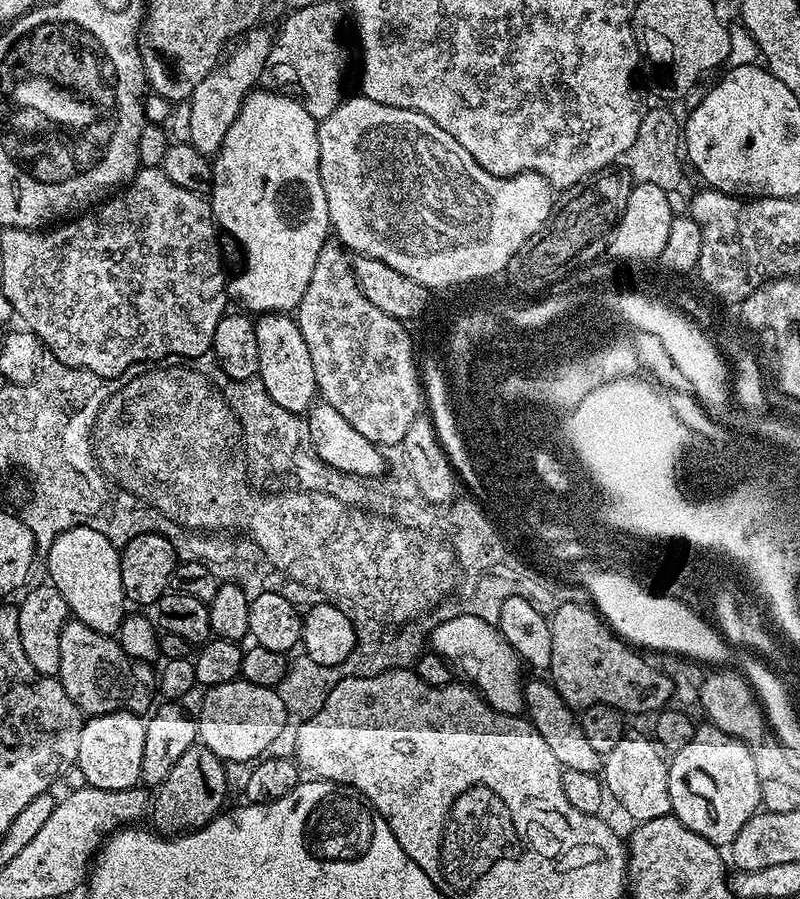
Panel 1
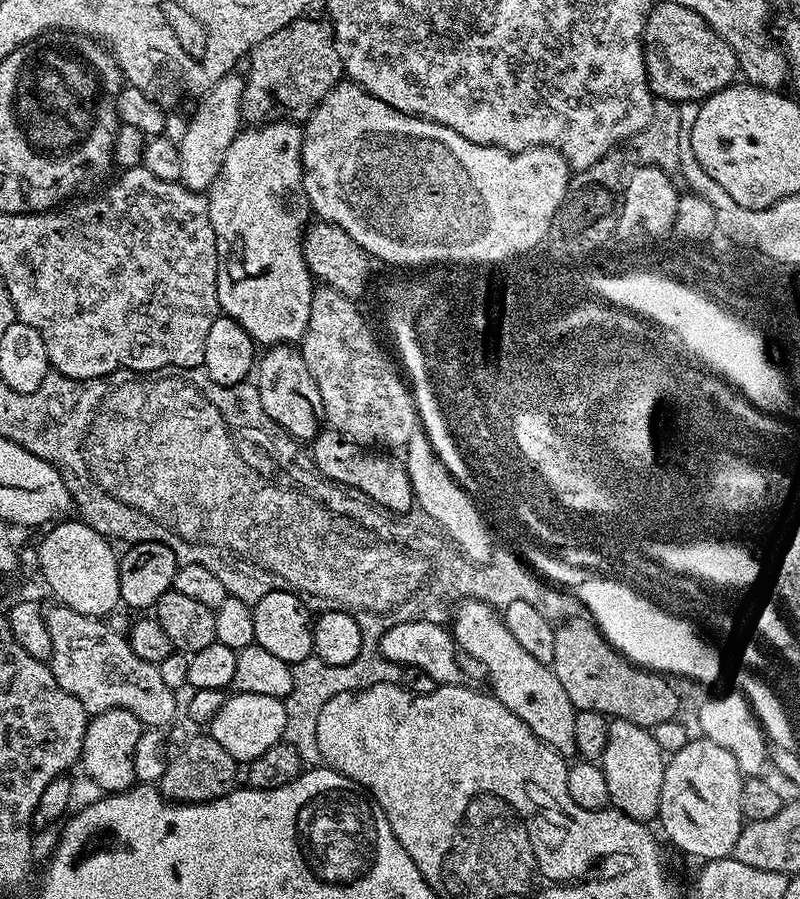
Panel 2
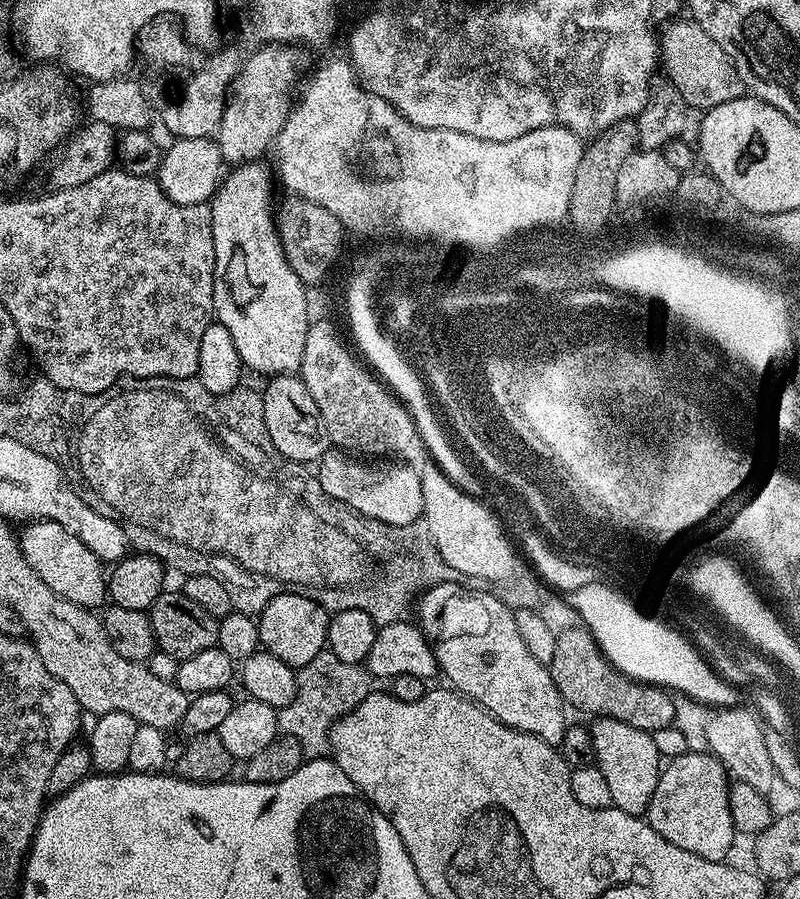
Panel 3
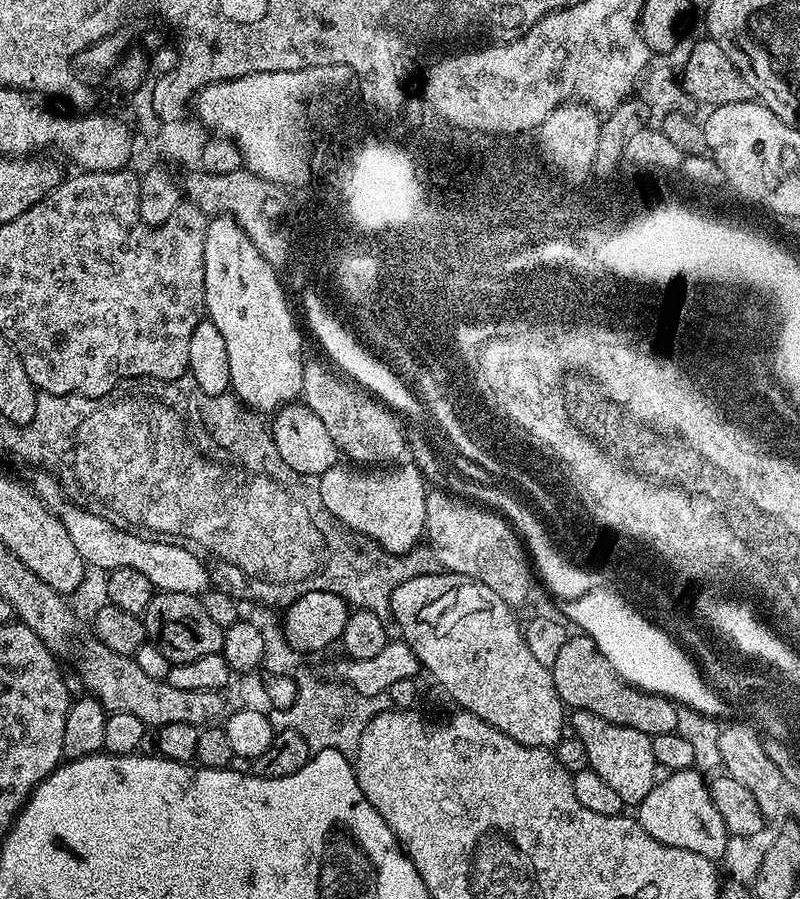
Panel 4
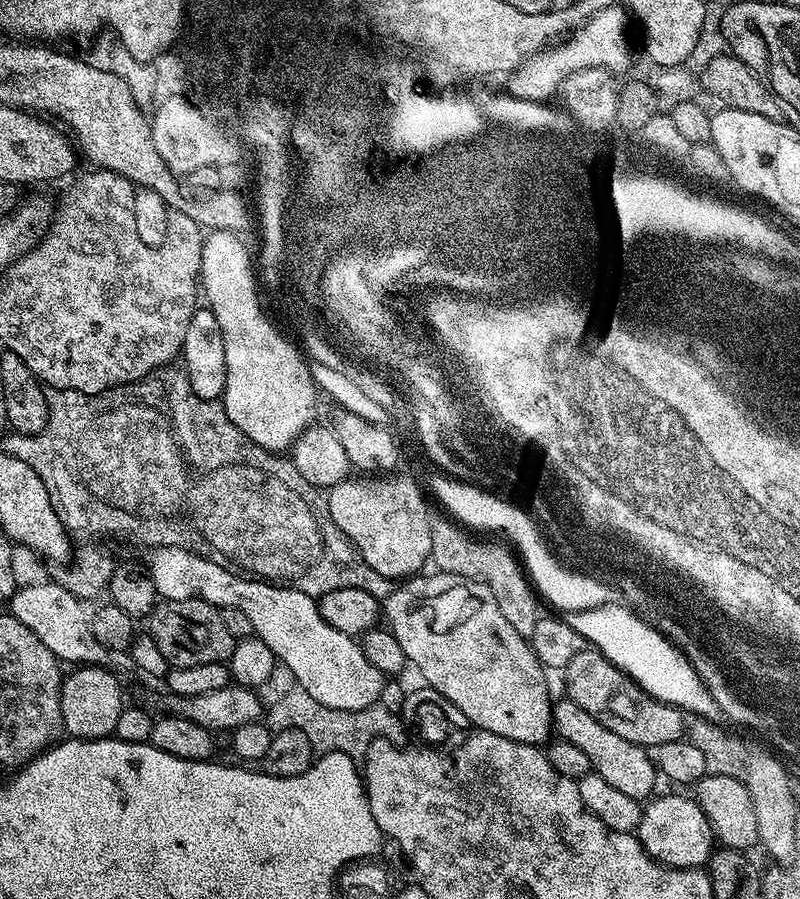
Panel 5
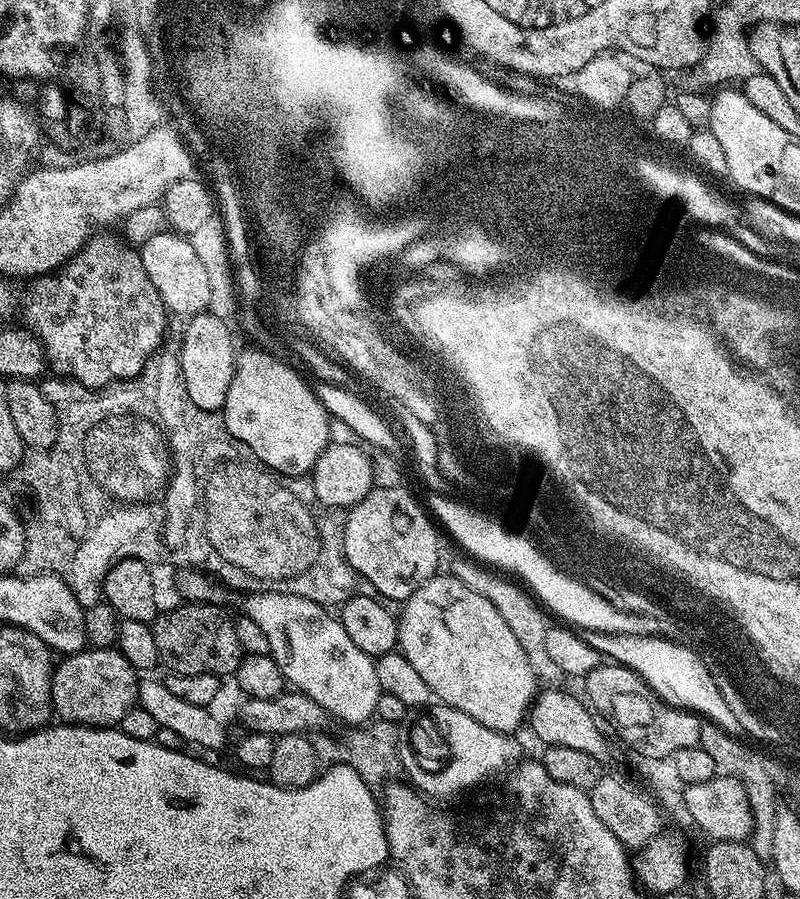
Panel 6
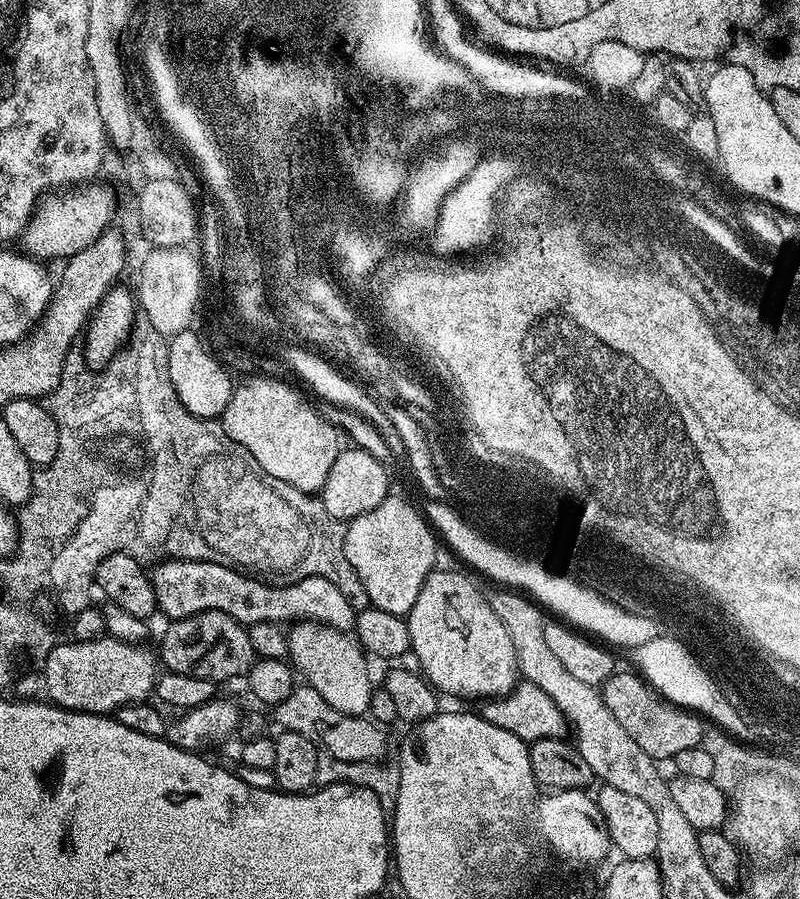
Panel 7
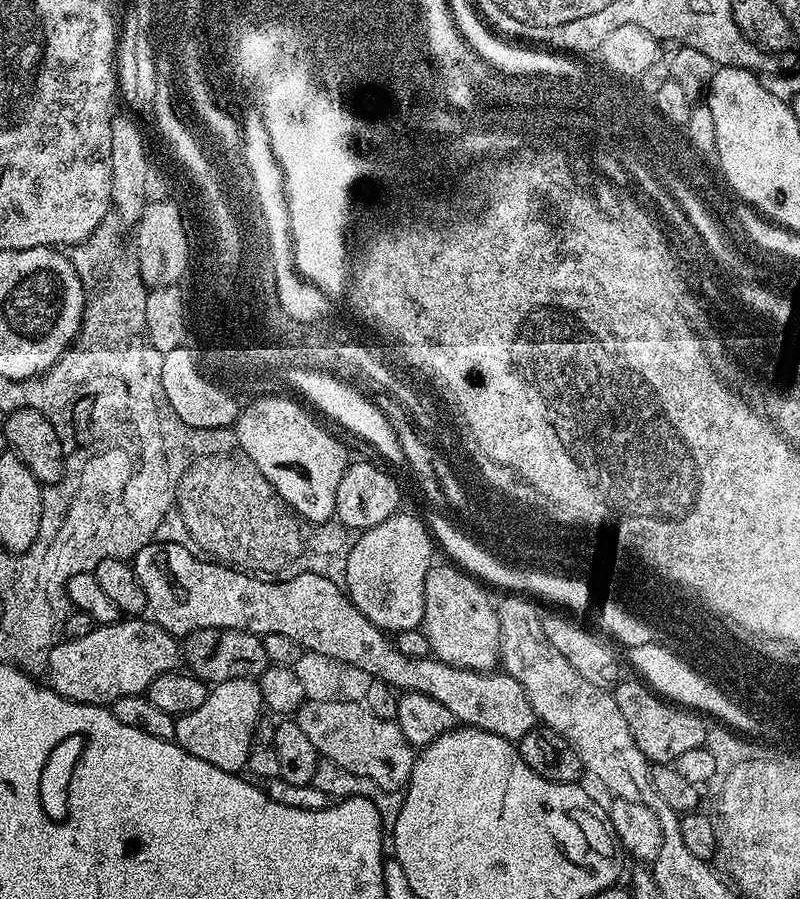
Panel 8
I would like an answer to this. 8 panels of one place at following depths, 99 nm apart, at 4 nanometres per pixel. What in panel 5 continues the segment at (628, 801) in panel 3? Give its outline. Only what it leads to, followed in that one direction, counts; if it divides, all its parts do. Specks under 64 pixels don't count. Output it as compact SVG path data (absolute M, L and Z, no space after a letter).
M567 698L555 701L552 723L555 735L566 742L574 742L574 746L582 746L586 758L590 758L592 771L606 778L610 786L622 790L622 794L630 794L630 798L644 802L656 792L654 790L658 773L654 762L648 757L647 748L634 742L626 742L626 738L618 738L614 730L606 730L602 722L590 718L590 714L582 710L582 706Z

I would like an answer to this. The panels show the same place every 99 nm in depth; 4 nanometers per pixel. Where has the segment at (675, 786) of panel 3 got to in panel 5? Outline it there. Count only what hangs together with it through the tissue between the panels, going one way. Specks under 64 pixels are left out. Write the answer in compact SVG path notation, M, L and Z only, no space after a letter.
M668 794L653 797L641 811L637 839L652 859L674 868L703 867L714 851L715 836L709 820L693 797Z

